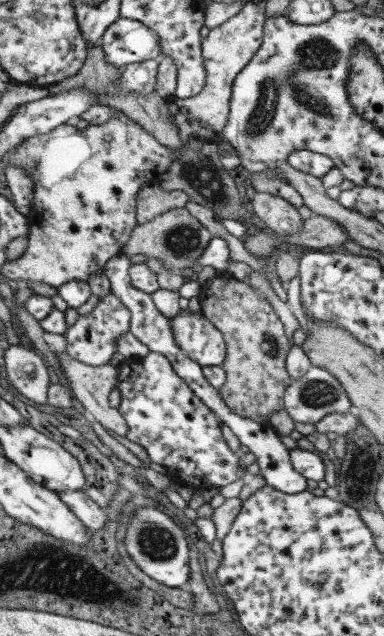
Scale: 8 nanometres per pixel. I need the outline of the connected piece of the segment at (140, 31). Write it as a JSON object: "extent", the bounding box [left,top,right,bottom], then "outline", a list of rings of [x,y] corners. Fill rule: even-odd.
{"extent":[100,17,161,69],"outline":[[[119,17],[100,42],[106,61],[122,69],[128,64],[160,58],[161,46],[156,33],[139,20]]]}

